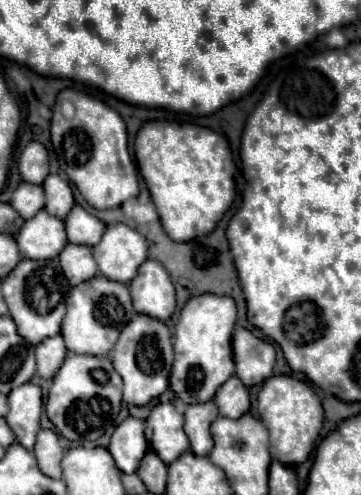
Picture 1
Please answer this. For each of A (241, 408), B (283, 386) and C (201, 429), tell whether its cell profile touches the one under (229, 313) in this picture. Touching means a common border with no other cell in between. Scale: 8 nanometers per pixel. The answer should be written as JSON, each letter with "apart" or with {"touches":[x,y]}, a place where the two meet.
{"A":{"touches":[220,385]},"B":"apart","C":{"touches":[199,402]}}

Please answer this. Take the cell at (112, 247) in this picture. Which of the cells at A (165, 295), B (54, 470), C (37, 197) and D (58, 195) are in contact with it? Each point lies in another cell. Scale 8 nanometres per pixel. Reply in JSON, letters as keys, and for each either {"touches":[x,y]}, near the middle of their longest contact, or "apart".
{"A":{"touches":[136,272]},"B":"apart","C":"apart","D":"apart"}

